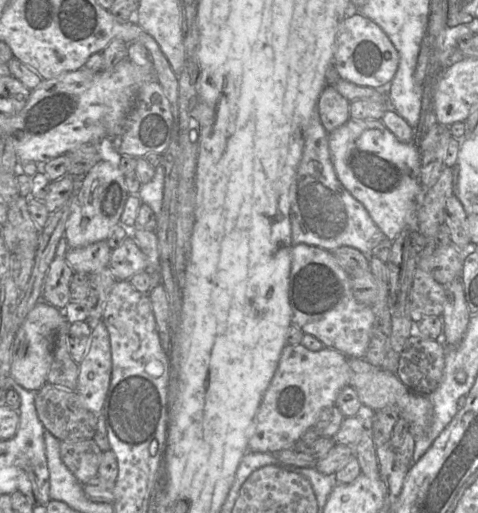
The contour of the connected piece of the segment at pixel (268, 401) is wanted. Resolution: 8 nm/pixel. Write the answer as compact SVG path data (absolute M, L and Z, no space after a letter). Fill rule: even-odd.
M302 344L285 345L254 418L248 451L277 454L298 442L308 429L314 429L321 413L336 406L339 393L349 385L348 358L327 347L311 351Z

